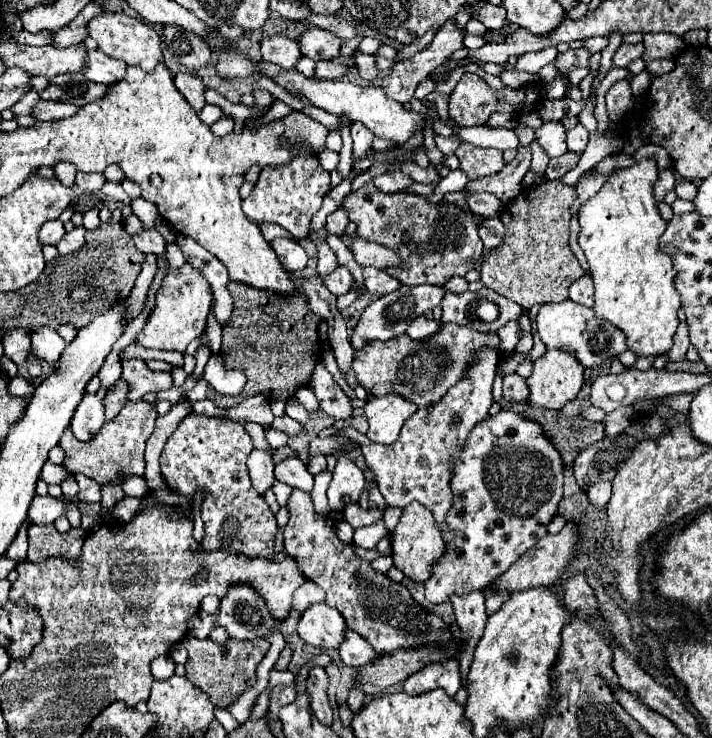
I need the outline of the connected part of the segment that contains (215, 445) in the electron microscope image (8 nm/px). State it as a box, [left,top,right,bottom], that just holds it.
[160,413,276,559]

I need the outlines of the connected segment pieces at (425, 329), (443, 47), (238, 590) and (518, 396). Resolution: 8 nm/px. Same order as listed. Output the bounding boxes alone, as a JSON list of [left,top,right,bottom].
[[408,315,438,339],[382,19,466,103],[214,583,282,639],[504,373,528,403]]

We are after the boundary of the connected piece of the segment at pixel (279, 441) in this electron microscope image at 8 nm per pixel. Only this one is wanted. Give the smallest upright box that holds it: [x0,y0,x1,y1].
[266,429,288,449]

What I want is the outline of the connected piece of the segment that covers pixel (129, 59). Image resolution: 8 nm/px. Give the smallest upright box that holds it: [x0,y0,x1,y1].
[88,13,164,73]

